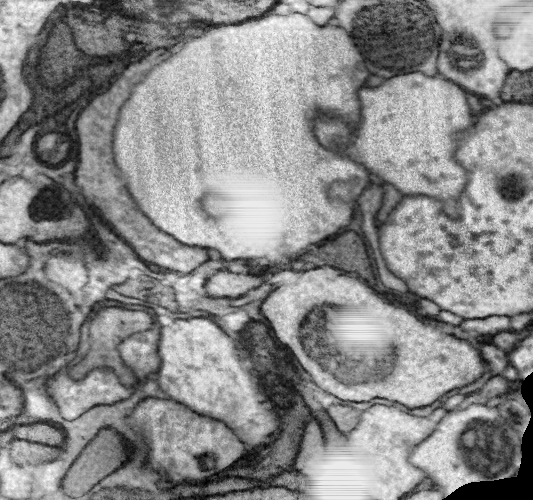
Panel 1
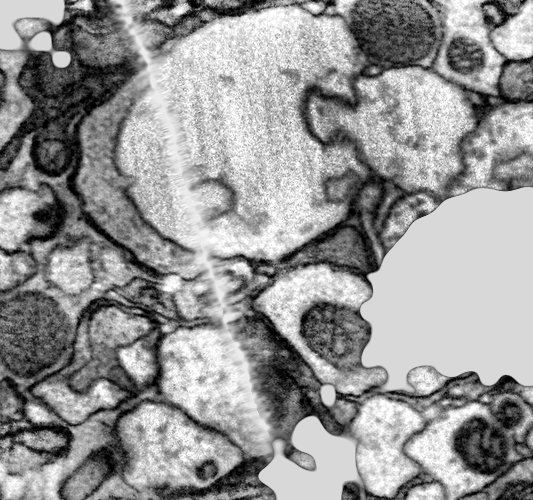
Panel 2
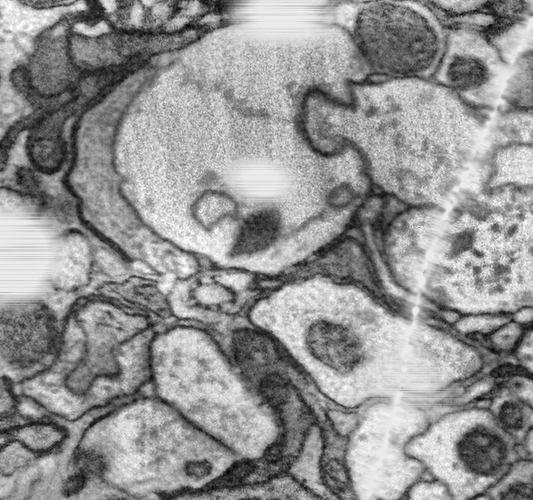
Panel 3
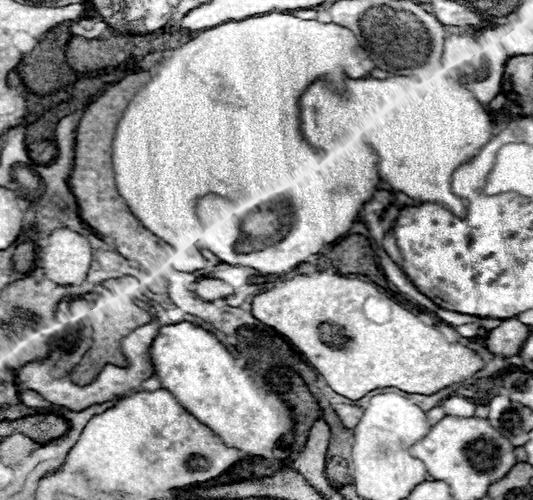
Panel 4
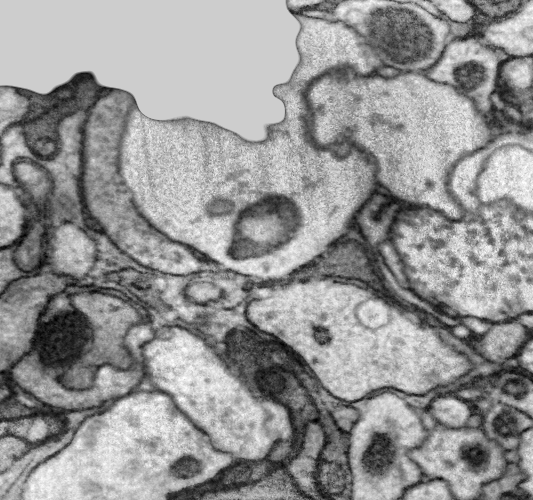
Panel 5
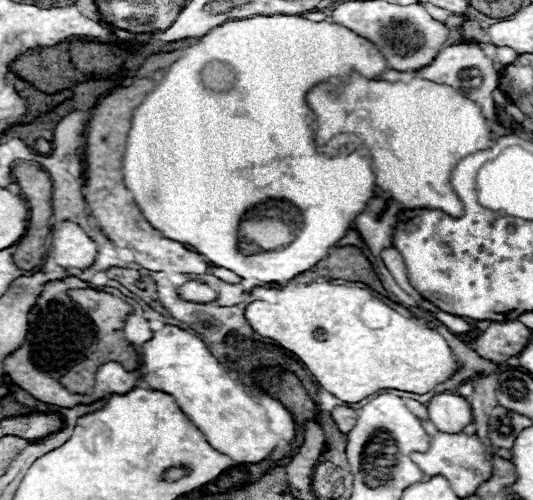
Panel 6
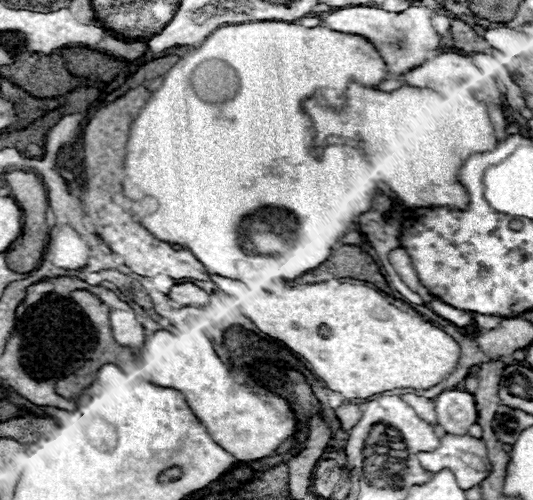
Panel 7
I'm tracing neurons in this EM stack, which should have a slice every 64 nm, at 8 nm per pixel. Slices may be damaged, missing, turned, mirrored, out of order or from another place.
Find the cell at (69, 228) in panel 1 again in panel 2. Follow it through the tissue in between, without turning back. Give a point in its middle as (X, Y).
(17, 215)

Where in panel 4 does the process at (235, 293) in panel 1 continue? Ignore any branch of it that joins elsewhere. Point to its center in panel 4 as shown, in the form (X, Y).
(208, 289)

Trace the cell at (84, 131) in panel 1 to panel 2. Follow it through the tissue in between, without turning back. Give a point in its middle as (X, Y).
(103, 190)

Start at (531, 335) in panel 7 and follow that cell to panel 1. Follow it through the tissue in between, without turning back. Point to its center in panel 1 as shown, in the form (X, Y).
(505, 341)

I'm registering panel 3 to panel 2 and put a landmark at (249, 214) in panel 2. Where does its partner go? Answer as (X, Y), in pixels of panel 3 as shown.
(249, 224)

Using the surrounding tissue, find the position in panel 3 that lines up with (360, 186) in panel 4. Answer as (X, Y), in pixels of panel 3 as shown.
(354, 193)

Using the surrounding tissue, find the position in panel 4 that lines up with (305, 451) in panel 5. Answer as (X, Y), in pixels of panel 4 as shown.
(309, 448)

